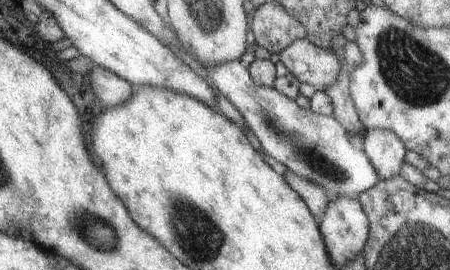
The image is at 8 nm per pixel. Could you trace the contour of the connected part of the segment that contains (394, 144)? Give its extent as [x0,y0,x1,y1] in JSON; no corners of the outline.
[361,128,408,181]

